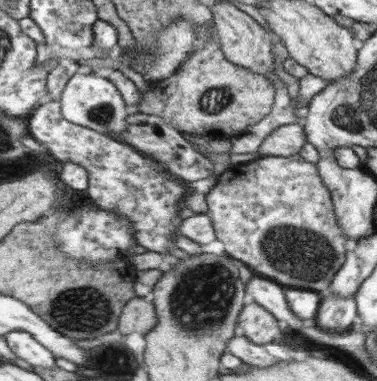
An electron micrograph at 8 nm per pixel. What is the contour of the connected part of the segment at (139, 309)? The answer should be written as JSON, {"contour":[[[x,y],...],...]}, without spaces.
{"contour":[[[144,297],[130,298],[125,308],[119,314],[119,332],[127,335],[130,332],[138,332],[145,335],[157,322],[154,306]]]}

